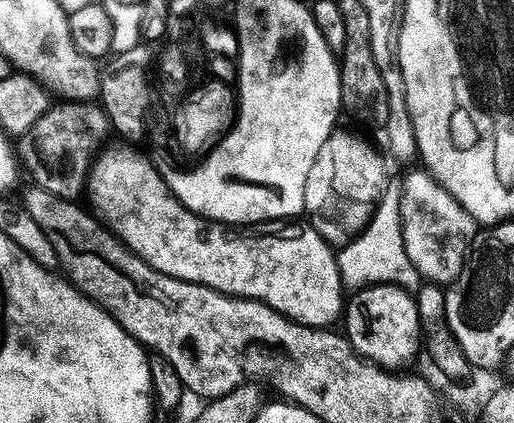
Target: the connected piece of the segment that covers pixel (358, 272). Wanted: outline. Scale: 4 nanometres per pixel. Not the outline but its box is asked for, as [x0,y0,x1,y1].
[336,179,422,293]

